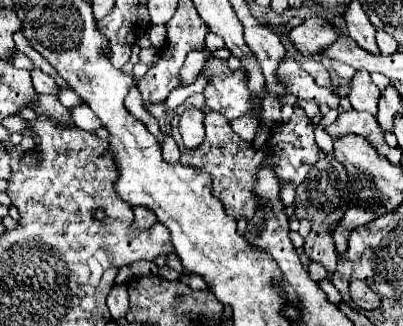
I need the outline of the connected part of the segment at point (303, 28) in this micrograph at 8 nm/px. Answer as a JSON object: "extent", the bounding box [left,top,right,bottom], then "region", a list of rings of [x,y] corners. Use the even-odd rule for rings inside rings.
{"extent":[287,17,339,55],"region":[[[309,17],[301,25],[297,25],[289,35],[287,41],[301,53],[301,55],[317,55],[325,51],[329,45],[337,41],[339,33],[325,23],[321,17]]]}

